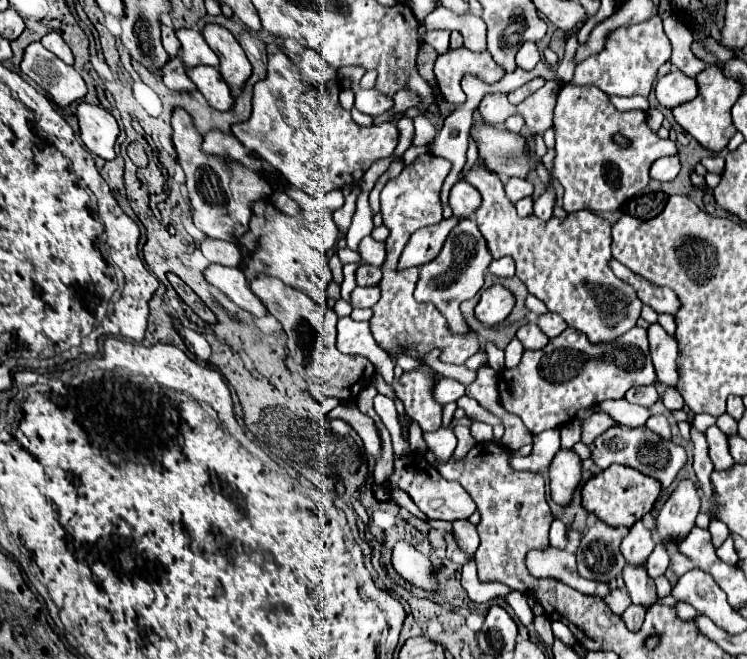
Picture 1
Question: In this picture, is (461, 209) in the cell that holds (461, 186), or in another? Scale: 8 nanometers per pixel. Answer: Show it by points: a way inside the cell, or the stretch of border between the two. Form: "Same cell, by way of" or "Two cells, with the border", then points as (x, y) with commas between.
Same cell, by way of (460, 205)

